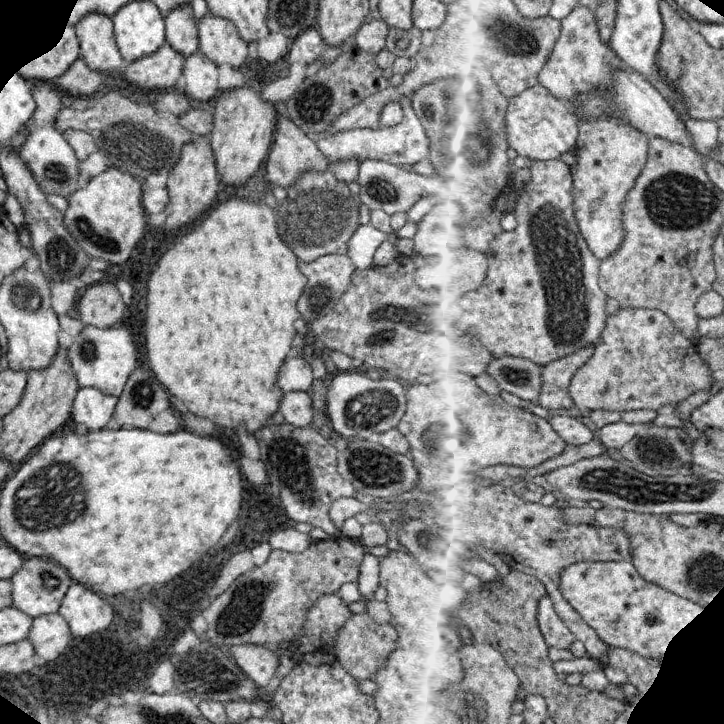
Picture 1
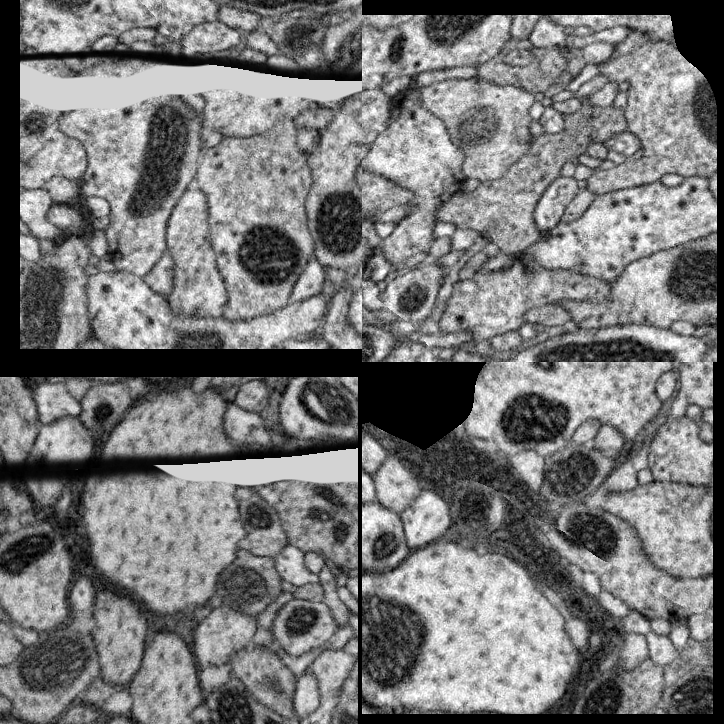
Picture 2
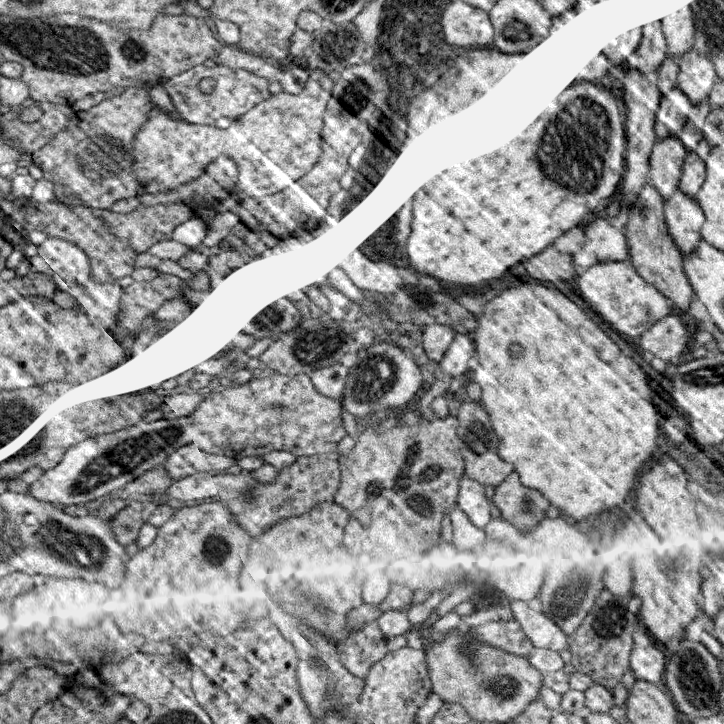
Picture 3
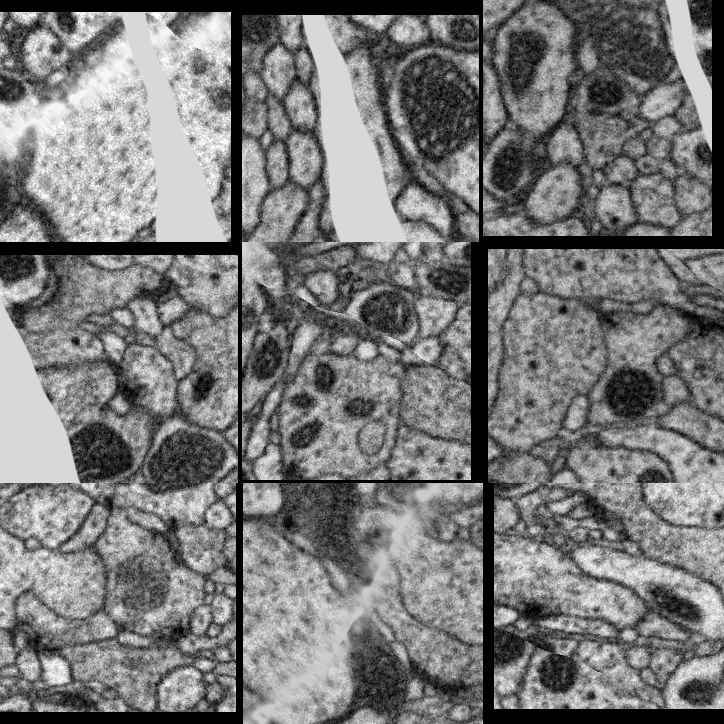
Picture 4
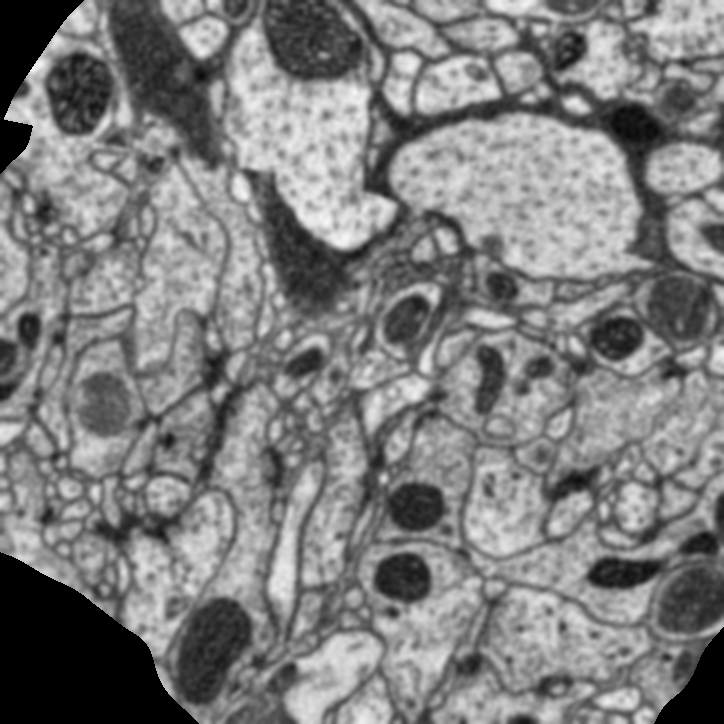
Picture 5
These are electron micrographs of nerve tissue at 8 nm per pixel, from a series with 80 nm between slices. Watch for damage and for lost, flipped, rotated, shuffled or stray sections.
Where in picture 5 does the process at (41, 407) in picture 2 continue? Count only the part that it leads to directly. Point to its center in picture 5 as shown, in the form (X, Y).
(404, 68)

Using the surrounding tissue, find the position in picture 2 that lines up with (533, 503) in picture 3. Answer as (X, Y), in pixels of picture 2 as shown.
(237, 582)

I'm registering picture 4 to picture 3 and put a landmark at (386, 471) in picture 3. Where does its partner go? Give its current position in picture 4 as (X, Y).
(349, 392)

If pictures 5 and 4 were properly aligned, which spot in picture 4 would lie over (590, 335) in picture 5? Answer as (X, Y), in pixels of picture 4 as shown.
(246, 460)

